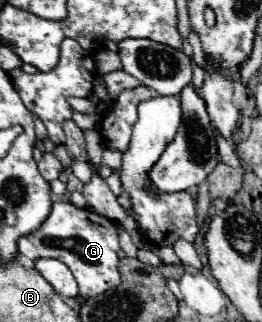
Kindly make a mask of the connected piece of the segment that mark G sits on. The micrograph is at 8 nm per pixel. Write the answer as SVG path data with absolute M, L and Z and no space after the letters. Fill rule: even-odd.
M54 202L50 216L42 222L42 226L18 240L18 252L38 260L38 258L58 258L62 260L74 274L80 294L78 302L94 294L102 294L120 284L118 274L118 234L120 226L90 208L78 208L72 202Z

